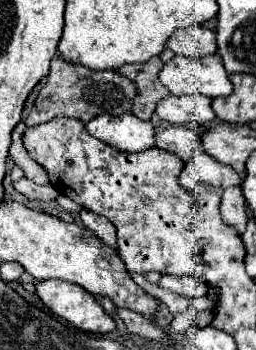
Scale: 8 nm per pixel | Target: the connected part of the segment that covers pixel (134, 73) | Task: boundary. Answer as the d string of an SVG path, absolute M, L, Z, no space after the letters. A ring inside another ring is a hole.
M152 57L146 63L138 63L138 65L126 65L116 69L116 73L128 77L130 81L136 83L136 99L132 99L132 113L140 119L150 119L158 99L166 97L170 91L160 83L158 73L162 69L162 61L160 57Z

